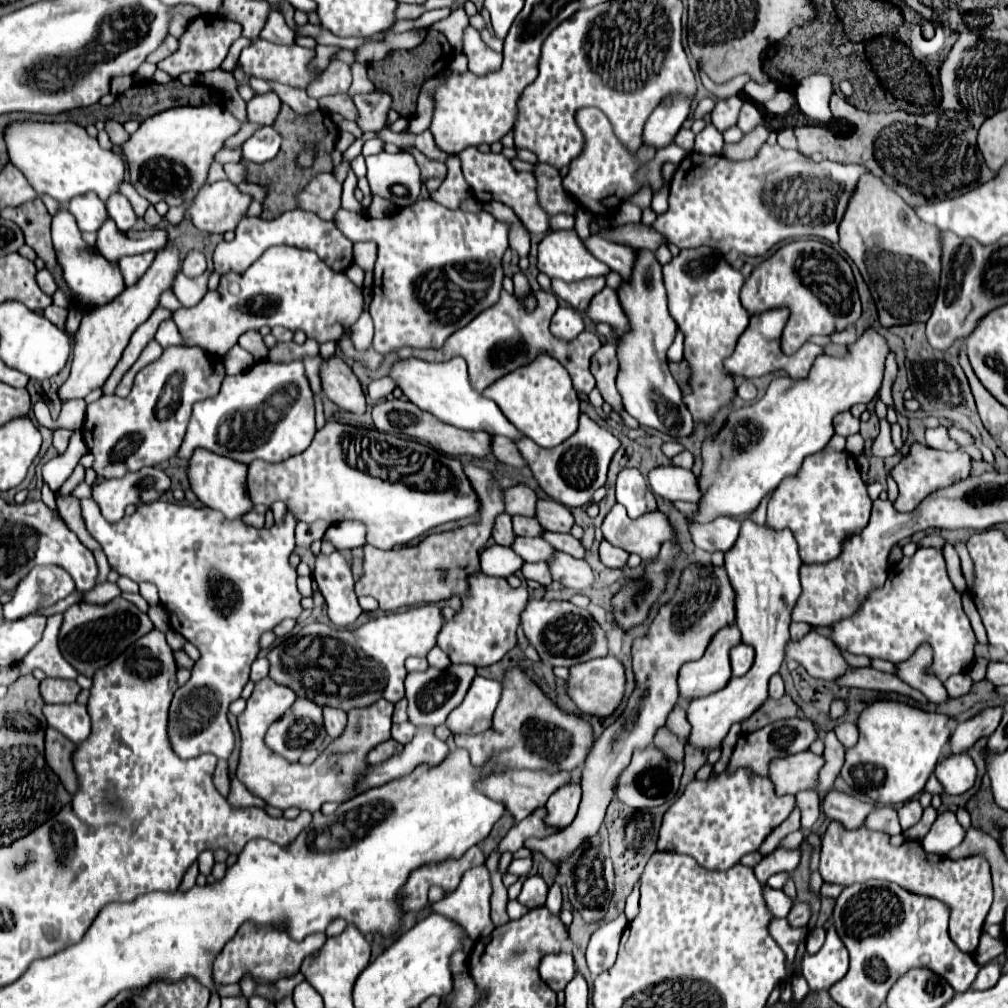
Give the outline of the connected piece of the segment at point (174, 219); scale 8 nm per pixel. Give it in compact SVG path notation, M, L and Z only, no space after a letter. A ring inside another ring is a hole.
M179 205L178 207L169 207L169 211L165 213L163 219L167 219L169 223L179 224L183 221L183 215L185 215L185 209L187 205Z

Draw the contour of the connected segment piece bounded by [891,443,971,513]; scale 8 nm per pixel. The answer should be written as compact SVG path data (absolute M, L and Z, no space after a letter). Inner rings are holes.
M913 443L909 447L909 453L903 455L901 461L891 469L891 477L899 487L899 495L893 507L897 511L909 513L935 489L945 489L947 485L955 485L955 481L967 479L969 473L971 473L971 457L967 453L947 453L921 443Z

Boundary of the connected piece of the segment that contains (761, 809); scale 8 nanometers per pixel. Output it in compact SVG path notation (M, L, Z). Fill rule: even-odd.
M725 769L705 781L693 779L685 793L667 809L659 829L657 847L661 851L677 851L693 857L701 867L727 871L751 851L757 851L767 835L781 825L795 809L793 795L775 795L775 787L767 777L751 773L751 769Z

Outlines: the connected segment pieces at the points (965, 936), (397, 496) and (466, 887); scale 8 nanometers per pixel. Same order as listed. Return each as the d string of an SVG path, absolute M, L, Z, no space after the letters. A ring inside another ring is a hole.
M831 821L823 835L819 873L825 883L849 887L867 879L887 879L899 883L911 893L935 897L951 907L949 935L953 943L965 951L975 953L981 925L991 907L992 877L989 861L981 855L965 859L949 859L927 853L917 839L907 839L901 845L891 845L887 833L871 829L843 829L839 821Z
M327 421L317 433L313 443L301 453L279 465L265 461L251 461L247 469L247 491L253 505L271 507L275 501L283 501L297 521L315 523L323 519L327 523L339 521L361 521L367 529L367 543L379 549L393 549L409 545L415 537L421 537L429 529L463 517L477 515L479 501L471 489L469 479L463 473L461 461L439 453L437 449L423 447L423 443L381 433L377 429L343 425L339 421ZM345 455L351 455L351 461L361 461L361 469L347 463Z
M485 865L475 867L463 875L457 891L443 901L445 915L457 919L469 937L475 941L487 935L495 925L489 917L489 897L491 897L491 881Z

